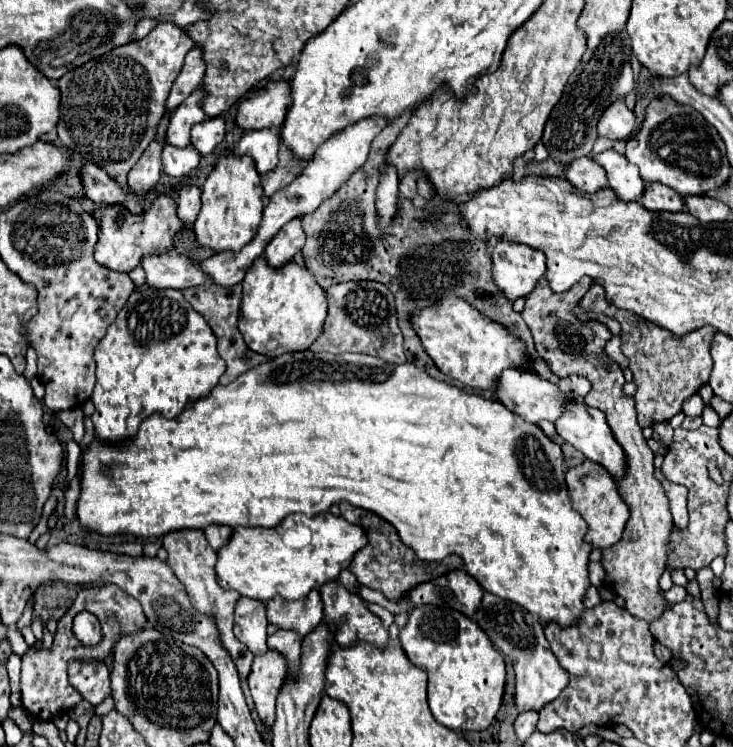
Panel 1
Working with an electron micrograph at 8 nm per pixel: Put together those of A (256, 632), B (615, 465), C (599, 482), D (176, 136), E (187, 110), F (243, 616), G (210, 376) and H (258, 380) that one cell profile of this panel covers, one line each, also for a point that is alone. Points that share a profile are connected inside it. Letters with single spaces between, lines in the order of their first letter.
A F
B
C
D E
G
H

